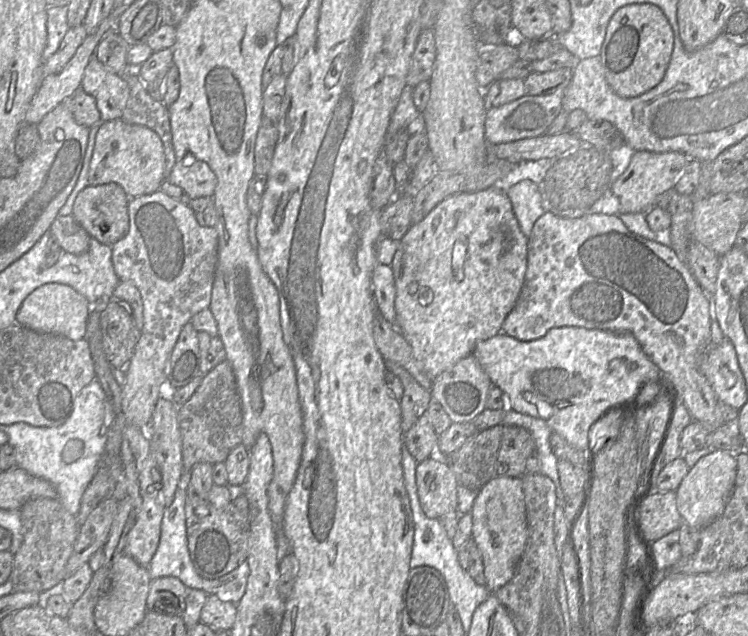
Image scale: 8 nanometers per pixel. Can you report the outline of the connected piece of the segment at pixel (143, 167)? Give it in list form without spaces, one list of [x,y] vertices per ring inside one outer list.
[[[121,119],[103,121],[96,135],[88,185],[108,183],[120,185],[130,198],[152,194],[165,181],[165,156],[163,144],[152,129],[138,124],[129,124]]]

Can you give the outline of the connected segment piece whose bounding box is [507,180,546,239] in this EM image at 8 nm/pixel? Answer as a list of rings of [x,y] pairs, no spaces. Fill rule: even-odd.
[[[522,180],[508,190],[507,196],[522,233],[529,239],[535,222],[546,212],[539,186],[531,180]]]

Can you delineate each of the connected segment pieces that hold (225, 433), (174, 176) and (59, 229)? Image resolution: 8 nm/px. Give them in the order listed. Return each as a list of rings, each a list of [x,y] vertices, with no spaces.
[[[227,360],[203,375],[200,387],[185,404],[178,407],[178,423],[185,475],[200,462],[212,465],[225,462],[229,453],[242,444],[242,403],[233,369]]]
[[[200,160],[177,161],[167,181],[183,189],[190,200],[212,197],[217,185],[215,173]]]
[[[72,215],[57,216],[49,231],[61,249],[68,253],[80,255],[89,248],[91,236]]]

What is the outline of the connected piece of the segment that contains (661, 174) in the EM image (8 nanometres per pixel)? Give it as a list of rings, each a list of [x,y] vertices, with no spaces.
[[[634,151],[631,162],[623,174],[612,184],[612,192],[620,203],[620,213],[646,212],[657,199],[673,186],[690,159],[681,152]]]

